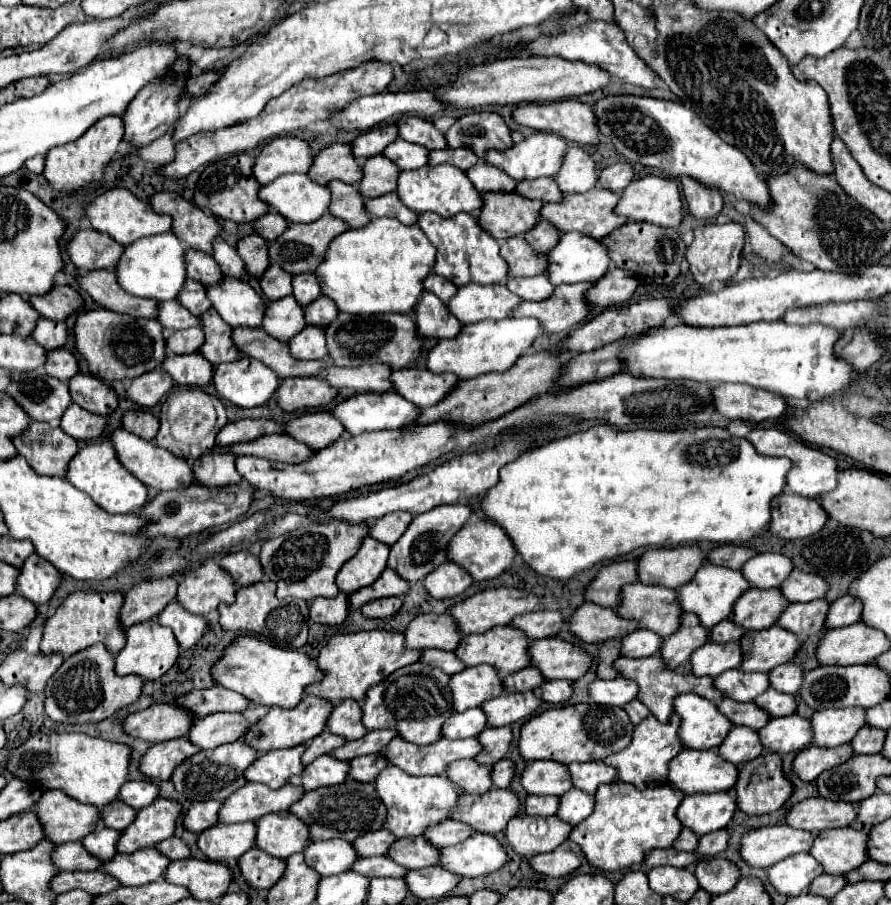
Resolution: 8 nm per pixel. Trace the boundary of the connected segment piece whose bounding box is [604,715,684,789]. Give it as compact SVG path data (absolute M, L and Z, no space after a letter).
M648 715L640 725L634 727L632 733L632 741L626 749L608 755L604 759L606 765L616 769L616 779L634 785L636 789L648 789L648 787L658 787L658 785L666 785L666 775L668 775L668 761L684 749L684 745L680 745L678 737L676 737L676 729L680 725L678 717L670 717L668 723L658 723L652 715Z

